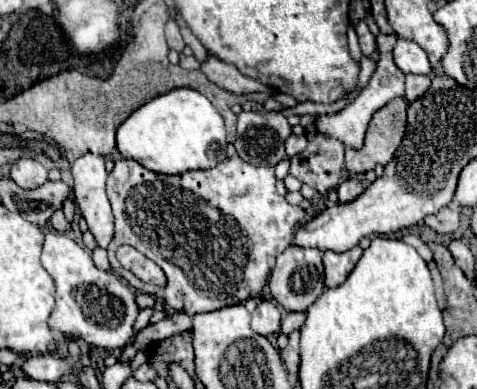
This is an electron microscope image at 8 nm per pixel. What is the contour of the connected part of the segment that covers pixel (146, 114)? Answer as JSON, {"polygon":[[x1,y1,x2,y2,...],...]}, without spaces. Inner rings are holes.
{"polygon":[[191,88,171,90,163,96,157,96,157,98,149,100,141,108,137,108,119,126,117,142,119,142,119,152,123,154,123,158,137,160,139,164,143,164,145,168,149,168,157,174,183,174,183,172,197,170,197,168,203,168,203,170,213,168,225,158,225,148,227,148,225,126,223,126,221,114,201,92,191,90]]}

